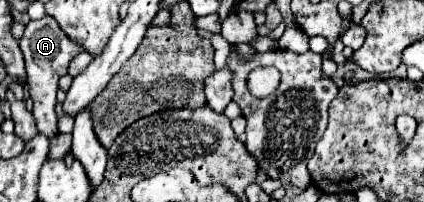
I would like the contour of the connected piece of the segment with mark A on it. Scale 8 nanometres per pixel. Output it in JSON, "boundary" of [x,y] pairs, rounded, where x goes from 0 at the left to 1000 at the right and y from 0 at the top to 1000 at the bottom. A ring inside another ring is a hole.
{"boundary":[[[104,84],[94,104],[71,104],[57,144],[57,173],[47,193],[47,243],[57,262],[61,302],[61,361],[66,361],[66,450],[80,500],[80,599],[90,629],[90,658],[108,658],[108,678],[127,688],[137,668],[137,569],[127,550],[132,530],[132,450],[137,450],[137,391],[160,361],[160,312],[193,262],[193,233],[179,223],[156,183],[156,163],[137,134],[137,114],[123,84]]]}

